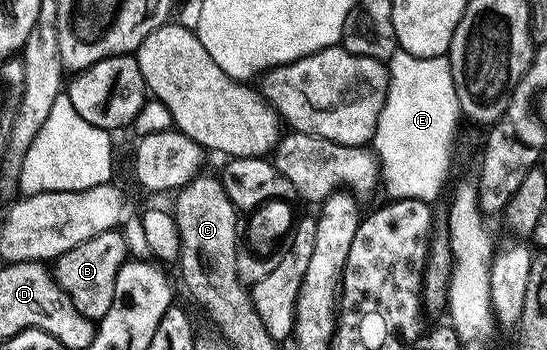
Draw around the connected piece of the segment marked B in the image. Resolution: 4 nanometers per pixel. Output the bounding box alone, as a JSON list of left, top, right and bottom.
[56,230,128,321]

